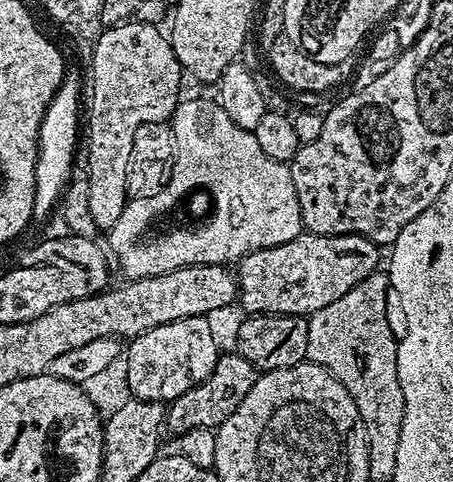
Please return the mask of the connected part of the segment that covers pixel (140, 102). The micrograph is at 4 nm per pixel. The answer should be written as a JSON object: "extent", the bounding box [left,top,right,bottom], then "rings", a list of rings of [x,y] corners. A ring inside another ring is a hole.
{"extent":[85,22,185,230],"rings":[[[124,22],[121,24],[113,24],[104,27],[100,32],[98,40],[94,41],[91,52],[91,97],[85,100],[85,136],[87,132],[87,173],[85,179],[87,181],[87,214],[92,225],[95,224],[103,230],[110,230],[117,222],[117,218],[121,218],[121,210],[125,210],[128,202],[127,195],[127,167],[131,161],[131,151],[133,150],[133,134],[137,130],[137,126],[145,126],[149,122],[157,122],[162,124],[170,121],[171,116],[175,113],[175,107],[179,105],[181,93],[179,93],[179,83],[185,80],[185,73],[177,62],[177,54],[173,54],[173,46],[170,39],[166,35],[163,36],[151,24],[131,24],[135,22]]]}

